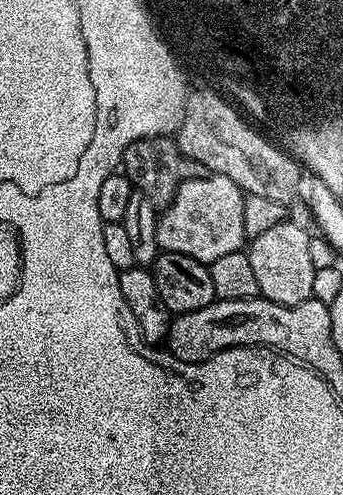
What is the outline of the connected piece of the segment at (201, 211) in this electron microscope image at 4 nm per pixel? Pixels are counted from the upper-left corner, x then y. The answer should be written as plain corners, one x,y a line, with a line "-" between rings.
208,173
206,178
181,184
173,200
158,215
157,244
160,251
177,252
209,264
220,256
226,256
228,252
244,249
248,241
245,232
244,197
243,187
226,173

